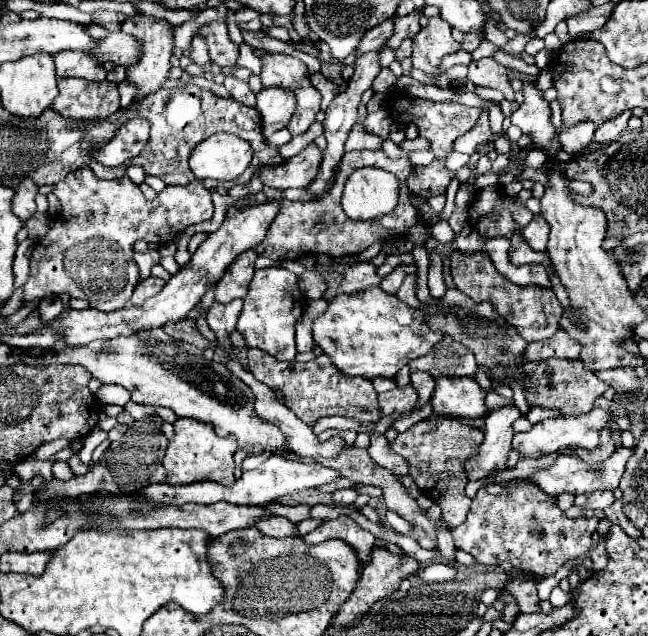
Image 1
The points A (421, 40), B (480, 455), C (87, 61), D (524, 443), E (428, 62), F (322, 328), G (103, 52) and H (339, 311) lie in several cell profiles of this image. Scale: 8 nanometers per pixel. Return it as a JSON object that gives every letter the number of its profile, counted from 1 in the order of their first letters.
{"A":1,"B":2,"C":3,"D":4,"E":1,"F":5,"G":6,"H":5}

